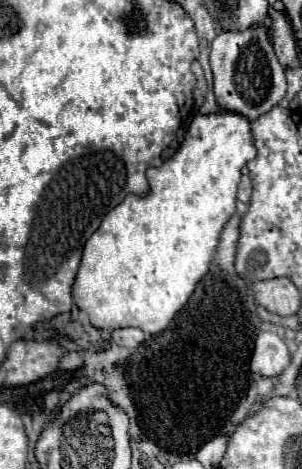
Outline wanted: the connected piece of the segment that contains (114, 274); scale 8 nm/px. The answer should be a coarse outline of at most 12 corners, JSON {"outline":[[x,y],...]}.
{"outline":[[191,121],[85,243],[93,327],[171,325],[217,259],[251,123]]}

